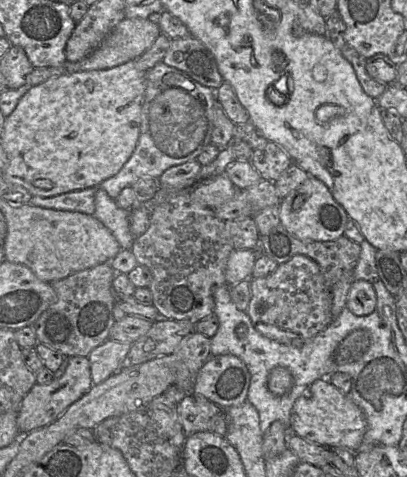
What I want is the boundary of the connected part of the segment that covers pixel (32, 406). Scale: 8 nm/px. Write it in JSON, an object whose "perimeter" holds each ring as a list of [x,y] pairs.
{"perimeter":[[[73,356],[68,358],[68,366],[62,377],[55,378],[47,385],[36,383],[24,397],[17,417],[17,426],[21,435],[54,423],[73,403],[81,399],[92,386],[88,357]]]}

